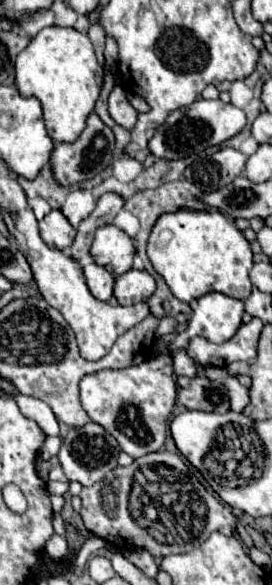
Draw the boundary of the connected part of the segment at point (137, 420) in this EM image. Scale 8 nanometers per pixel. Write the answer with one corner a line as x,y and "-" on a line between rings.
169,355
147,359
139,365
131,365
123,371
103,369
81,379
81,405
105,431
109,431
119,447
131,457
143,457
151,451
159,451
165,435
167,421
177,401
177,387
173,383
173,367

